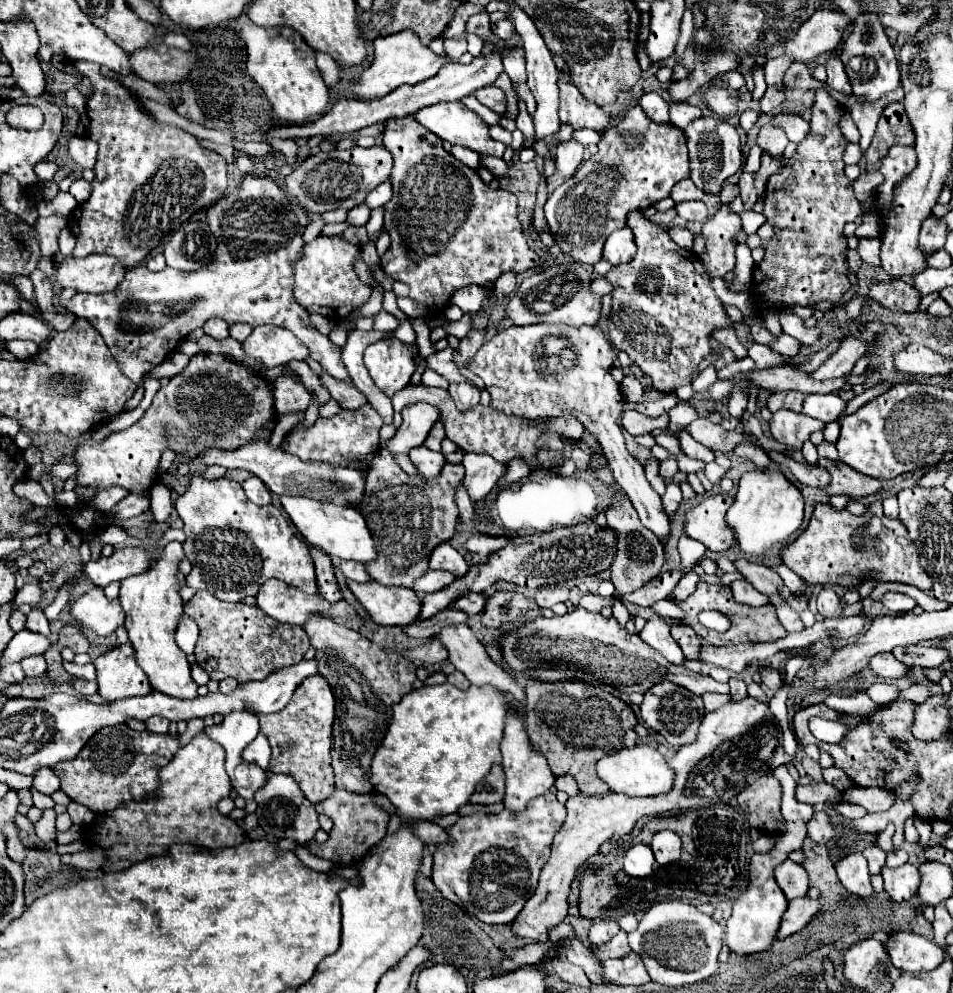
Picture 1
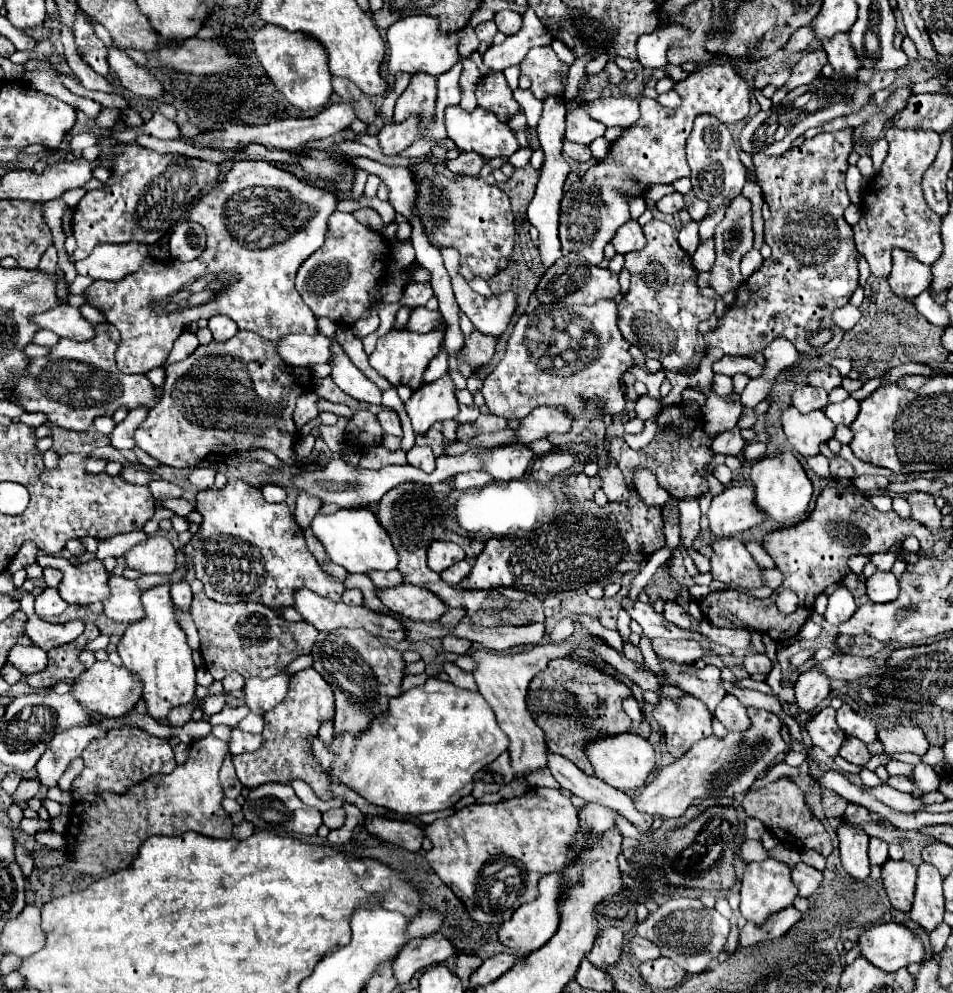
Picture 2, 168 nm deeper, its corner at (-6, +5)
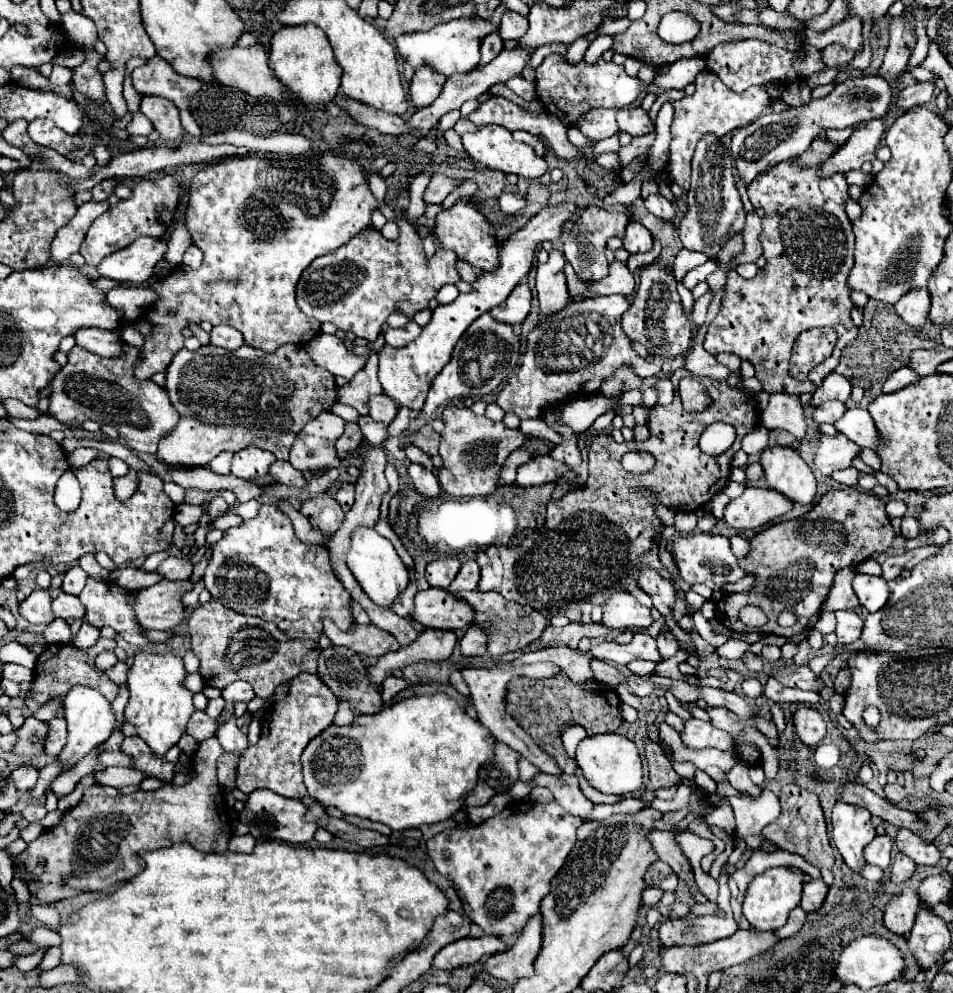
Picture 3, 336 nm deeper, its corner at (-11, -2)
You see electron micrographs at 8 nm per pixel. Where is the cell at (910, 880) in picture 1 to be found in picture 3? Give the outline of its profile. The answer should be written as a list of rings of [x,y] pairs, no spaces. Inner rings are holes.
[[[904,887],[884,909],[884,927],[894,935],[908,935],[918,915],[920,901],[912,887]]]

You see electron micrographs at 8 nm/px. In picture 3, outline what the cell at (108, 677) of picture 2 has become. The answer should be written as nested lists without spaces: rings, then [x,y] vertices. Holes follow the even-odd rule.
[[[74,687],[70,689],[70,693],[66,695],[66,701],[64,701],[64,719],[68,721],[68,743],[66,747],[56,755],[58,759],[58,765],[68,771],[72,769],[86,753],[90,753],[94,747],[98,747],[100,743],[104,743],[114,725],[116,725],[116,719],[114,719],[114,713],[112,713],[112,707],[110,707],[110,701],[106,701],[106,697],[102,693],[98,693],[96,689],[90,689],[90,687]]]

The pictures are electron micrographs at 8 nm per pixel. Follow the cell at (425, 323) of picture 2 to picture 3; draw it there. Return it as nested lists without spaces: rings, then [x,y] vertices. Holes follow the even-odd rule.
[[[408,321],[404,327],[400,329],[386,329],[384,333],[384,339],[386,339],[386,345],[390,347],[404,347],[408,345],[410,341],[414,341],[418,335],[420,335],[420,327],[414,323],[414,321]]]

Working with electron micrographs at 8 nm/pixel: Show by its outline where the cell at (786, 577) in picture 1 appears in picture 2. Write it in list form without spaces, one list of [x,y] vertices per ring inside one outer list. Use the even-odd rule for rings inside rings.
[[[747,542],[745,546],[747,546],[747,550],[753,554],[753,558],[755,558],[761,566],[765,566],[765,568],[769,569],[776,567],[773,558],[771,558],[759,544],[755,544],[755,542]]]

